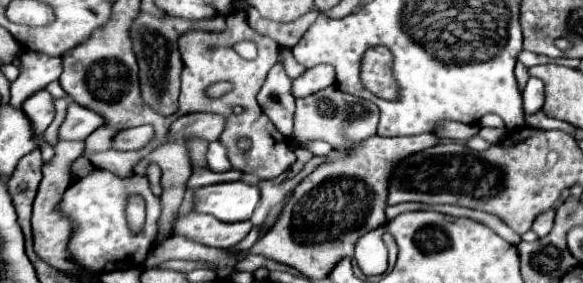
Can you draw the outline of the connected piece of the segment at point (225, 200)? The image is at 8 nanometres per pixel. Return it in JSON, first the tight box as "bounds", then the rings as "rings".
{"bounds":[194,181,260,223],"rings":[[[244,181],[206,185],[196,189],[194,209],[200,213],[210,213],[224,223],[246,221],[252,217],[256,203],[260,201],[260,191],[256,185]]]}

